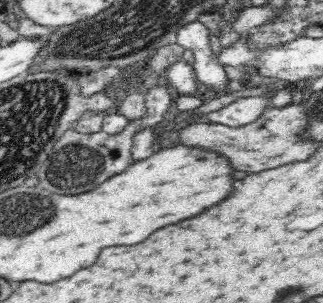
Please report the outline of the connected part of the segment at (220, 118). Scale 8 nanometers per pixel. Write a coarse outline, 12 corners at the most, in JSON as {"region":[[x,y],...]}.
{"region":[[245,97],[206,114],[213,123],[243,127],[269,106],[265,98]]}

